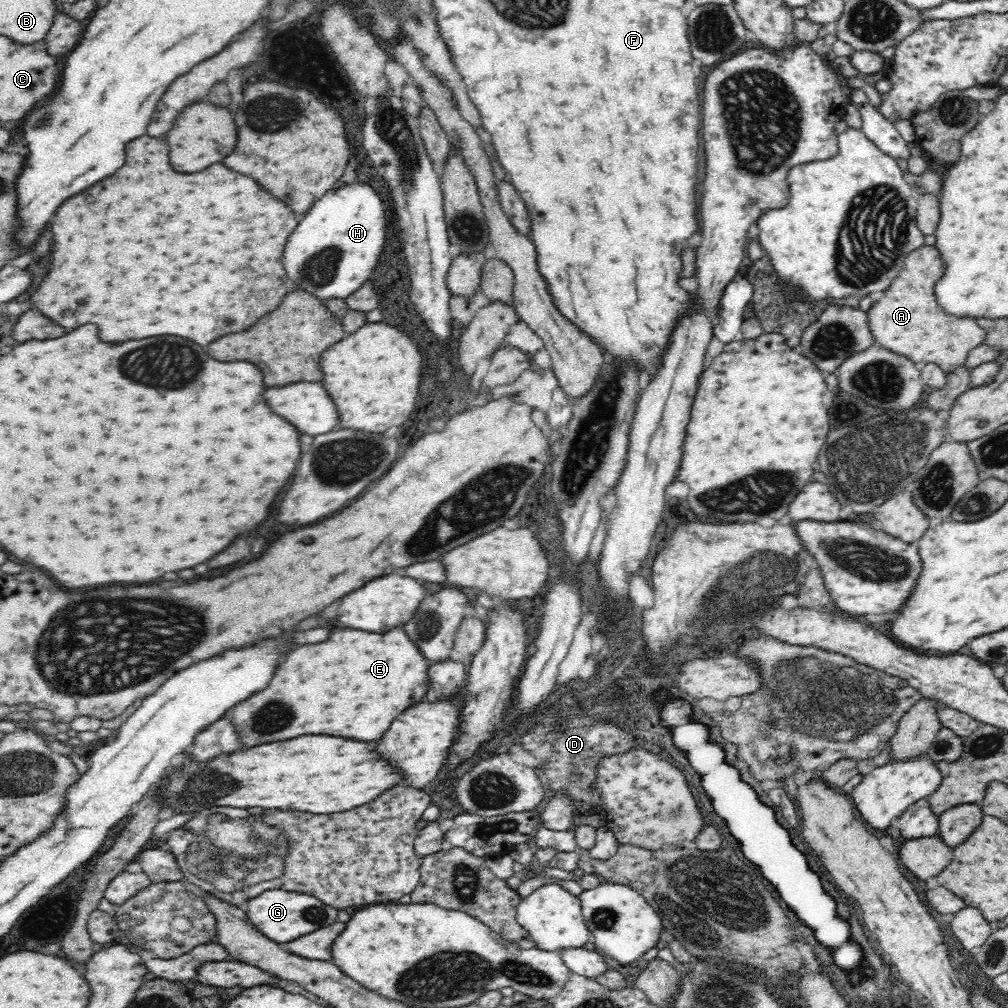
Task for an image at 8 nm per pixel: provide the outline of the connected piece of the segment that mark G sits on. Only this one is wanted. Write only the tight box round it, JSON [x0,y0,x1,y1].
[244,889,336,944]

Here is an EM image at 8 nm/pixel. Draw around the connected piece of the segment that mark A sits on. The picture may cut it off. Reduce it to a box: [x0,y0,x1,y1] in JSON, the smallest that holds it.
[868,246,986,373]

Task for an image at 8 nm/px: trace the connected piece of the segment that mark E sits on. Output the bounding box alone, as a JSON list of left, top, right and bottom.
[231,628,428,748]

